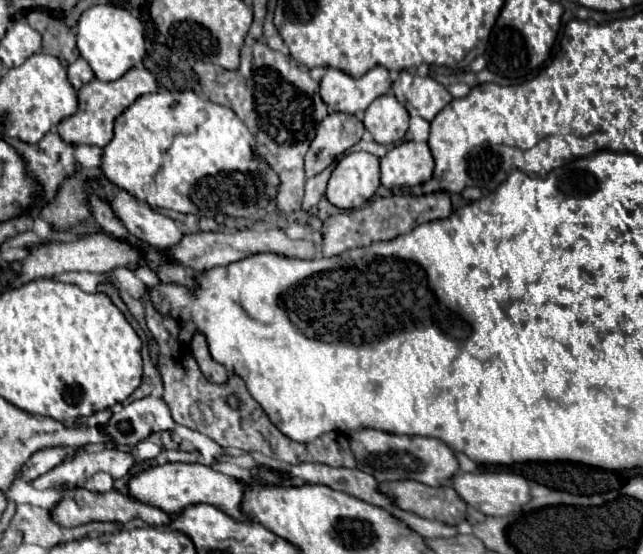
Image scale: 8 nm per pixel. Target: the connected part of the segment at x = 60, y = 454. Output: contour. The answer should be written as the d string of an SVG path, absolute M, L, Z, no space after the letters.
M50 447L50 449L42 449L38 453L34 453L26 465L22 467L22 475L26 477L26 481L36 479L38 475L50 471L52 467L56 467L64 457L66 457L66 447Z

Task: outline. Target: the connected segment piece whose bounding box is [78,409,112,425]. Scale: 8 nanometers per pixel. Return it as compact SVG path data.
M107 409L90 415L88 419L78 419L78 421L82 421L82 423L88 423L88 425L104 425L111 416L112 410Z

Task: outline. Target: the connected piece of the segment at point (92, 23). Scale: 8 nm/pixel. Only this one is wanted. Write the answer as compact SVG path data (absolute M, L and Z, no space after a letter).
M94 5L86 9L78 19L78 51L92 67L96 79L114 81L122 77L130 67L142 61L144 49L144 27L126 9L114 5Z

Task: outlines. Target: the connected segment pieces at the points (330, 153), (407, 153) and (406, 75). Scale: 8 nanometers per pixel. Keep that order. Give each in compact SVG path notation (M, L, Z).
M328 113L318 125L316 137L304 157L306 177L314 177L334 163L338 155L356 145L362 137L364 125L356 115Z
M404 141L380 157L384 187L416 187L426 183L434 171L434 159L428 143Z
M400 71L392 89L410 115L418 115L426 121L432 121L436 113L452 101L452 95L444 85L432 77L420 77L414 71Z

